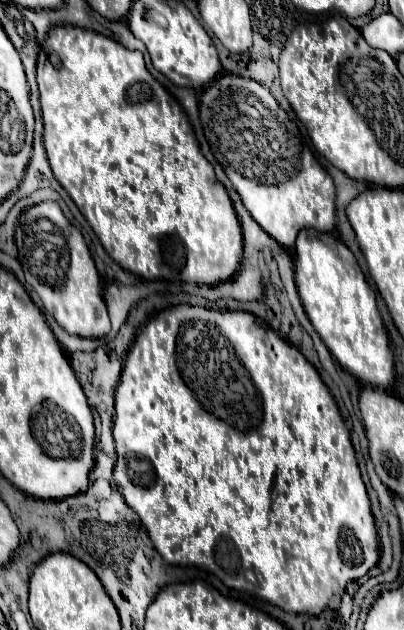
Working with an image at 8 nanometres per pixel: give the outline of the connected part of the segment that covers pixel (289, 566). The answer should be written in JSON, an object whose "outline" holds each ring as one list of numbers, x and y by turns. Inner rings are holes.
{"outline":[[177,305,163,309,155,315,155,319,141,325,133,345,127,351,127,359,115,391,113,439,117,451,113,479,117,489,125,497,127,505,139,515,155,549,169,565,205,565,227,587,249,591,257,597,261,595,265,601,281,607,283,611,321,613,325,607,337,609,345,585,363,577,379,561,379,539,369,507,367,489,359,473,349,431,343,423,335,399,331,397,315,367,303,357,303,353,247,311,219,311,207,307],[245,569,255,573,255,585,243,579]]}

